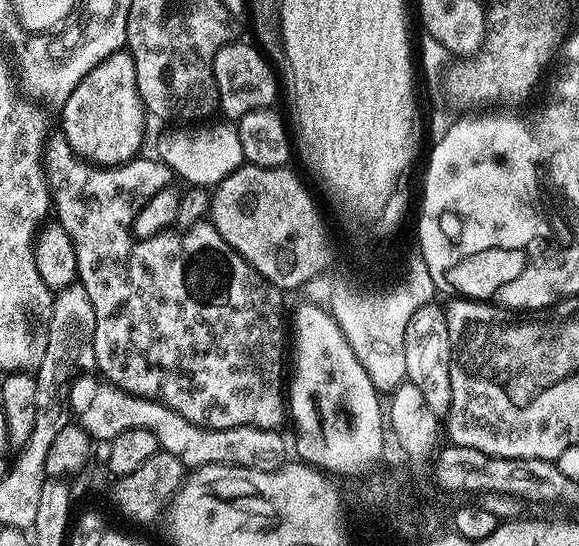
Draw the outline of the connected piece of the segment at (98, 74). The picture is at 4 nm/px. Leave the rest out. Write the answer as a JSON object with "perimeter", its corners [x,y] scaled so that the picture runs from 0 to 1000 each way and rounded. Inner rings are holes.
{"perimeter":[[[225,92],[197,93],[181,112],[174,112],[140,148],[130,156],[126,170],[105,192],[109,222],[105,240],[178,240],[178,247],[192,247],[192,262],[219,262],[219,277],[231,277],[238,286],[247,269],[247,211],[250,198],[240,185],[237,163],[237,134]]]}

